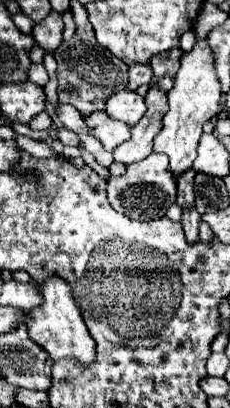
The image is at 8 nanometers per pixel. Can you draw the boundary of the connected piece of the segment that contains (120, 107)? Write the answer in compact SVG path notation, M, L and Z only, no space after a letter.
M124 89L120 93L114 93L110 101L106 101L106 113L118 121L126 121L130 125L136 125L146 113L144 97L140 97L136 91Z

